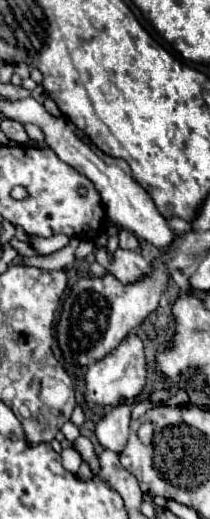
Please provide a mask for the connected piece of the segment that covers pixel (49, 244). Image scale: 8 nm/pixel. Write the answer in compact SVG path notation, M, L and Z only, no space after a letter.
M58 234L58 236L52 236L52 238L38 238L38 236L32 236L30 238L30 246L40 254L40 256L46 256L46 254L52 254L64 246L70 244L70 238Z

